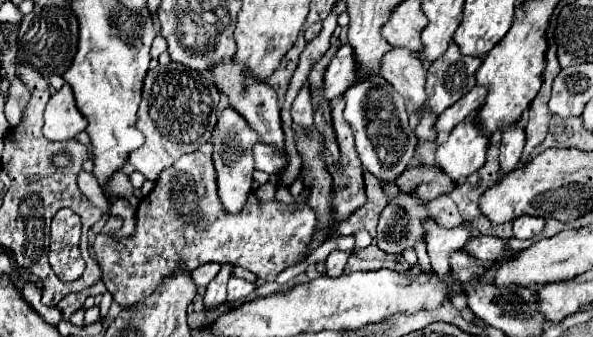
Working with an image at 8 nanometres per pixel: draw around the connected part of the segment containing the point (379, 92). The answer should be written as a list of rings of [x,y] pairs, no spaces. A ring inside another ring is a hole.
[[[371,75],[361,83],[349,87],[345,93],[345,119],[349,121],[355,135],[355,149],[365,171],[375,175],[379,181],[395,181],[413,159],[417,137],[407,123],[405,101],[391,83],[381,79],[381,75]]]

